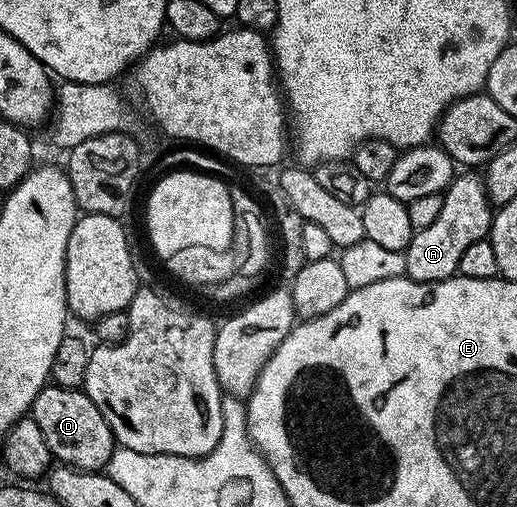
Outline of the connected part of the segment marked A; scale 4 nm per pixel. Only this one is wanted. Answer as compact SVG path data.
M456 174L451 180L450 187L443 192L442 196L443 204L437 221L433 221L429 229L416 231L411 236L405 252L406 278L418 283L436 283L456 274L465 249L469 249L473 241L488 238L491 233L493 204L487 198L487 187L478 174Z

